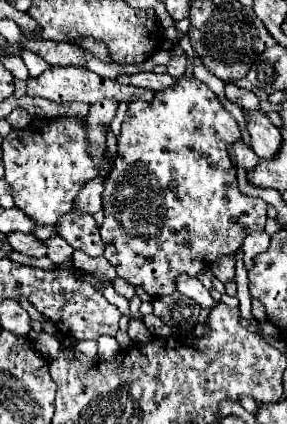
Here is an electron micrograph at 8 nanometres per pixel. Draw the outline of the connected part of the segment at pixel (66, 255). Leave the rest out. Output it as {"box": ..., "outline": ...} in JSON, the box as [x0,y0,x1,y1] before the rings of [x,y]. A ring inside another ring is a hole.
{"box":[46,236,74,264],"outline":[[[56,236],[56,238],[50,238],[46,240],[46,246],[50,246],[50,254],[48,258],[56,264],[64,264],[64,262],[70,262],[72,260],[72,252],[74,248],[62,238],[62,236]]]}

